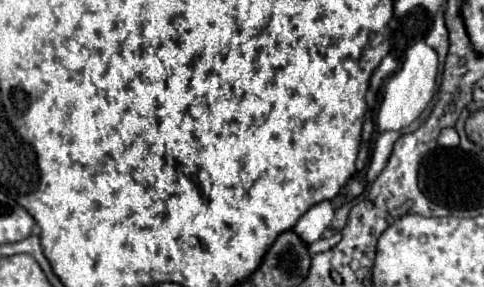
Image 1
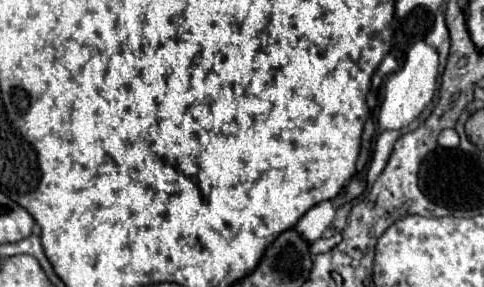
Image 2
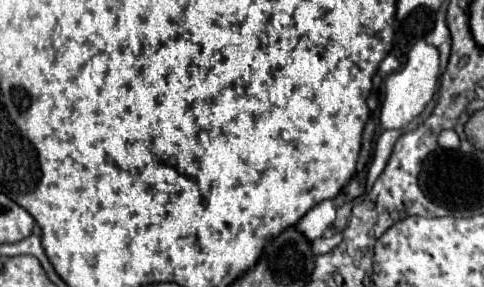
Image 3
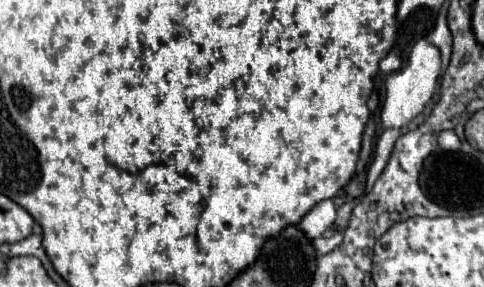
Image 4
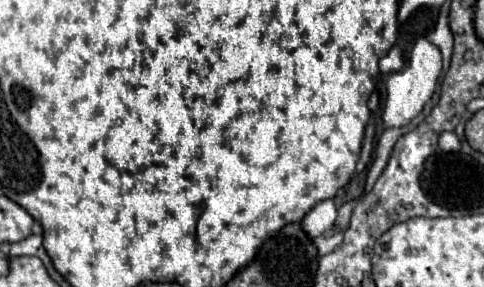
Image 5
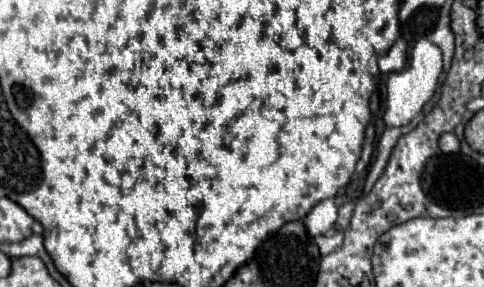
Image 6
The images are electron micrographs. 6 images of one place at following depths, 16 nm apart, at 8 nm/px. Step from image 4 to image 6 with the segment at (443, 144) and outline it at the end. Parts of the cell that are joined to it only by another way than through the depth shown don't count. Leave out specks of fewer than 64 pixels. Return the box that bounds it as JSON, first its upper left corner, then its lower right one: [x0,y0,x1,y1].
[440,132,460,154]

